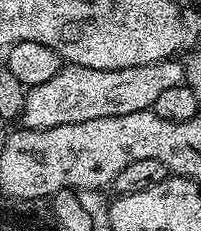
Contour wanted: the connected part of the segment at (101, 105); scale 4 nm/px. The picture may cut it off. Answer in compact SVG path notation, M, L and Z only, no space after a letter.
M177 59L147 63L139 67L123 67L115 71L95 71L91 67L66 64L52 79L47 79L47 83L34 85L26 92L19 121L26 129L50 129L67 123L87 123L87 119L107 119L115 115L131 115L131 111L152 109L160 92L182 84L184 79L185 68Z

